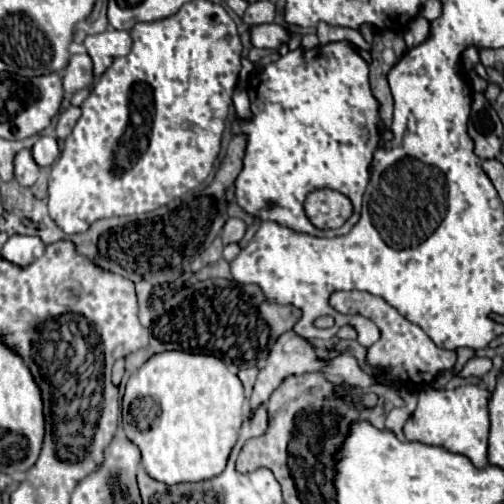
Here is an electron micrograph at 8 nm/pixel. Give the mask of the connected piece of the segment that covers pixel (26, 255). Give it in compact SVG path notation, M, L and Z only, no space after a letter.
M13 235L1 249L1 257L17 267L27 267L43 253L45 253L43 241L39 237L27 237L27 235Z

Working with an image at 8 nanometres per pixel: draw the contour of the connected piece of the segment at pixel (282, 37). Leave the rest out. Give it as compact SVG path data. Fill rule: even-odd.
M267 23L267 25L251 27L251 43L253 43L253 47L277 49L281 43L287 43L287 41L289 41L289 31L283 29L281 25Z

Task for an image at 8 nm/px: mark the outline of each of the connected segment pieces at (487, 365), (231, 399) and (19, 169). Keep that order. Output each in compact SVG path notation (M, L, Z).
M473 357L461 371L461 377L469 377L469 375L475 375L475 377L483 377L485 373L489 373L493 367L493 361L489 357Z
M163 351L145 361L139 371L129 377L123 395L123 429L127 439L139 447L141 465L153 479L175 485L183 481L211 479L225 469L243 421L245 397L238 371L235 365L225 365L213 355Z
M31 149L19 151L13 165L15 165L15 179L23 187L29 187L29 185L33 185L37 181L37 177L39 177L39 165L33 161Z

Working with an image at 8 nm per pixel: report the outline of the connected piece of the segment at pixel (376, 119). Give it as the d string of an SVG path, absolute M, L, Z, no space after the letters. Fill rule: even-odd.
M333 41L313 49L297 47L253 75L249 101L251 117L235 117L231 123L233 135L245 133L247 137L243 169L235 179L237 203L255 219L275 221L297 233L313 237L349 233L359 221L361 197L371 179L369 167L379 147L381 117L369 87L367 61L349 41ZM319 187L341 191L355 207L349 221L337 231L315 229L303 213L307 193Z

